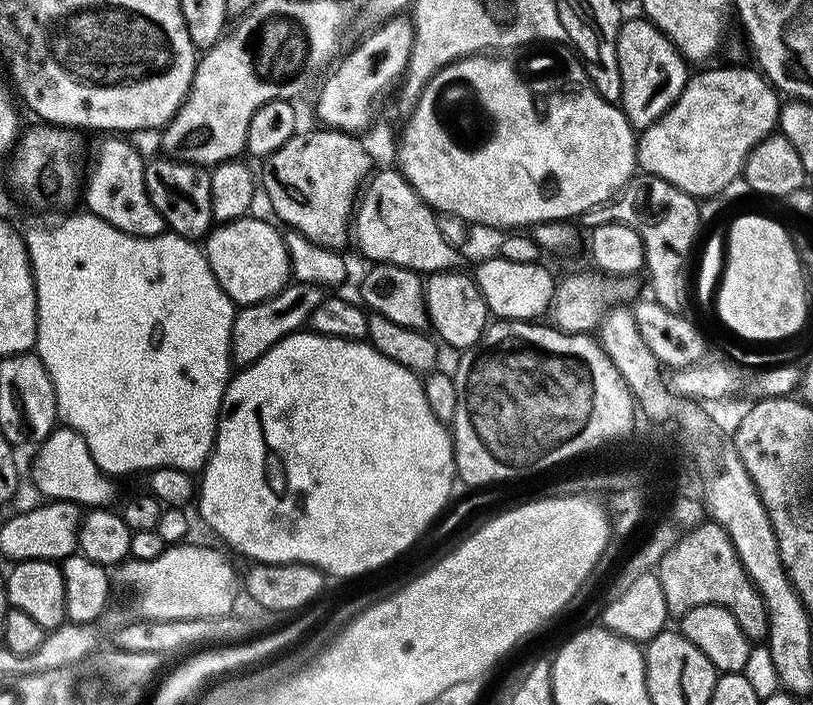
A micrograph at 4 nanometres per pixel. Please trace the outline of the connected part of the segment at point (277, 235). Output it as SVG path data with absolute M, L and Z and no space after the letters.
M252 219L233 220L217 227L206 240L210 270L214 270L214 278L218 278L222 290L226 290L233 304L240 308L267 304L283 297L280 295L284 287L294 276L294 256L289 241L288 244L284 241L285 233L275 223Z

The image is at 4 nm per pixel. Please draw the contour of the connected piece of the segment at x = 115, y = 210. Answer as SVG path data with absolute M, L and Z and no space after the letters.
M108 138L104 145L100 148L100 157L96 160L96 169L92 172L92 177L88 180L88 189L84 192L84 200L88 203L87 211L91 215L102 218L102 222L110 222L110 226L114 226L114 230L122 230L122 234L130 234L134 238L158 238L159 236L165 235L169 231L168 223L166 218L162 218L162 214L158 214L158 209L154 207L154 202L150 202L150 194L146 190L146 160L145 157L140 157L140 152L132 144L127 144L127 139L124 138Z

